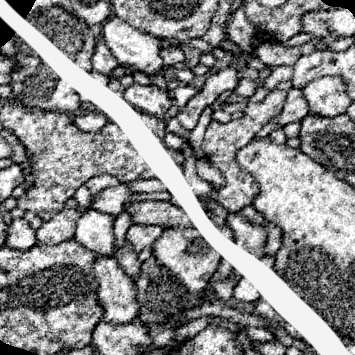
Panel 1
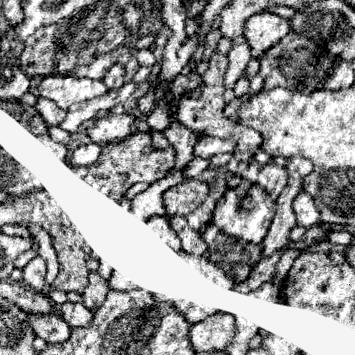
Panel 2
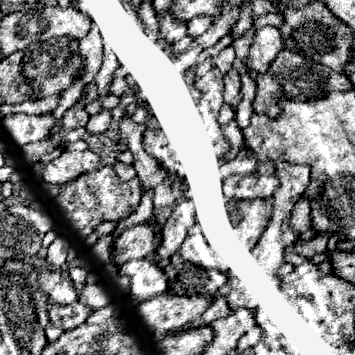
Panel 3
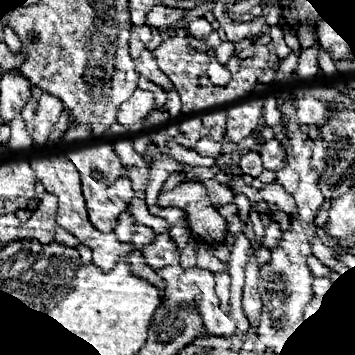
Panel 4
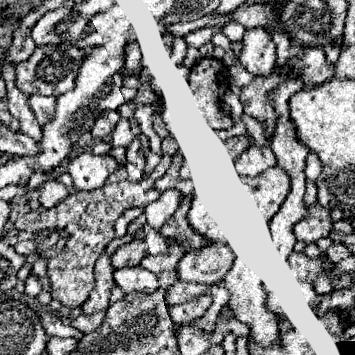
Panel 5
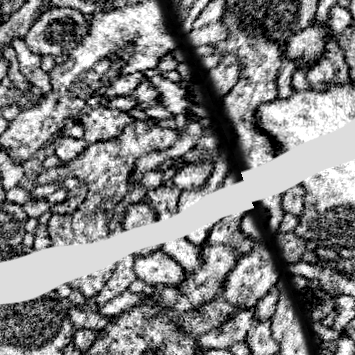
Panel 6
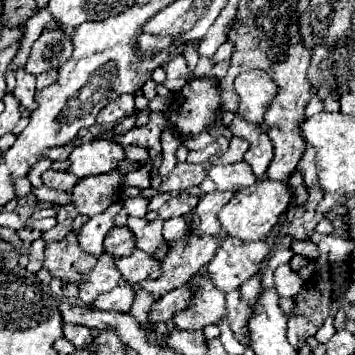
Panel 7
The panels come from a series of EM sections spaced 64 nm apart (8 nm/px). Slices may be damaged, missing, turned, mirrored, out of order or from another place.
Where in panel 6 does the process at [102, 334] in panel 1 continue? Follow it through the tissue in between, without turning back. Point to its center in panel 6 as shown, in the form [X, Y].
[236, 327]

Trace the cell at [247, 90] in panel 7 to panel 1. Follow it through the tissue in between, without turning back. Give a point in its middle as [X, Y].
[327, 98]

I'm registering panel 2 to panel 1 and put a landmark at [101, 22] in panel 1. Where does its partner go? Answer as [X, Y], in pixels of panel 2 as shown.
[31, 89]

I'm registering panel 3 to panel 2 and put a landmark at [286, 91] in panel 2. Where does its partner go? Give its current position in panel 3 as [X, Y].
[285, 100]

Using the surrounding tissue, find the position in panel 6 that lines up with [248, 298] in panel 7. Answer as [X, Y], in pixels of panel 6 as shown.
[271, 307]

